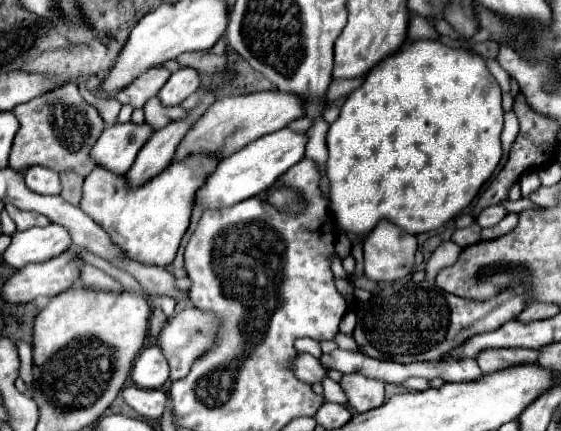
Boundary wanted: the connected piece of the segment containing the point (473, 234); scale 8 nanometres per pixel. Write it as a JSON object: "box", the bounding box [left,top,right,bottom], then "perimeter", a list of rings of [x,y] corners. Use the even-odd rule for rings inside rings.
{"box":[451,224,481,248],"perimeter":[[[473,224],[473,226],[469,226],[469,228],[455,230],[453,236],[451,236],[451,240],[453,240],[455,244],[459,244],[461,248],[467,248],[467,246],[471,246],[471,244],[475,244],[475,242],[481,240],[481,238],[479,238],[479,232],[481,232],[479,224]]]}

